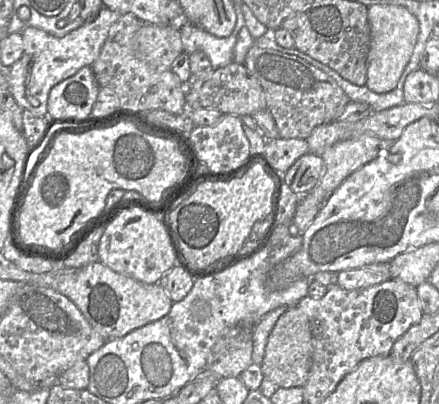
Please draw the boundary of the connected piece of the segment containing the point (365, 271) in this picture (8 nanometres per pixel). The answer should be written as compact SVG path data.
M374 263L337 273L337 285L352 291L381 284L390 279L389 263Z

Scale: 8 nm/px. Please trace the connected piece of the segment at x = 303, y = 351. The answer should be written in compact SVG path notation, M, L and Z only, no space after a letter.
M290 307L278 318L269 335L260 365L263 375L279 387L303 387L308 379L312 352L312 332L308 318L298 307Z

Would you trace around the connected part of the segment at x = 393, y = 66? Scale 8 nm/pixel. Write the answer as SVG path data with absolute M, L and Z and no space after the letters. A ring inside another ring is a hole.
M372 5L367 8L370 26L370 50L367 58L366 86L375 93L393 90L409 63L419 34L417 18L405 7Z

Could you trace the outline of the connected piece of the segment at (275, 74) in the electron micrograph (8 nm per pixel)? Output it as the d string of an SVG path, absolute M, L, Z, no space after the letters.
M255 43L244 65L262 87L266 109L275 120L279 138L306 140L316 127L335 121L350 101L332 77L296 55L261 48Z

